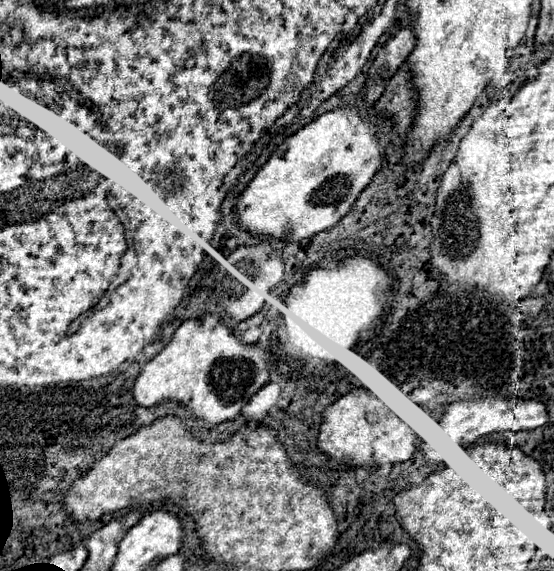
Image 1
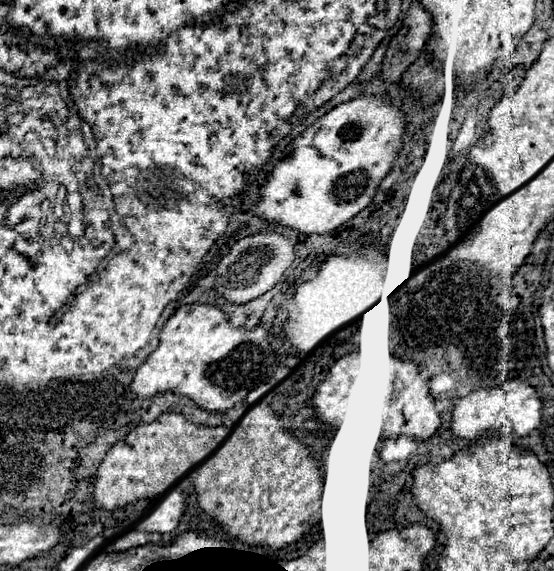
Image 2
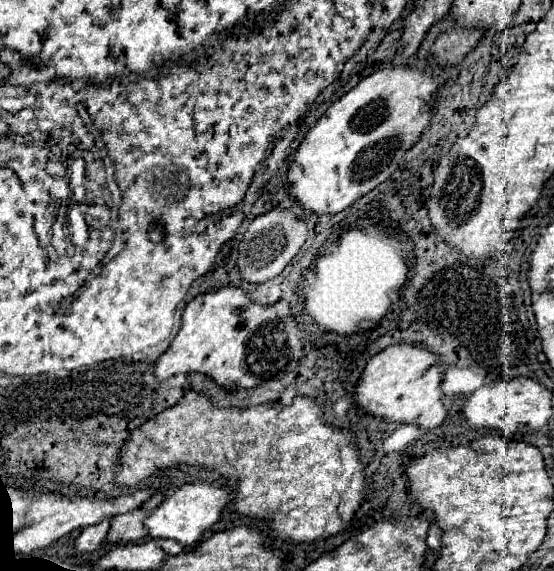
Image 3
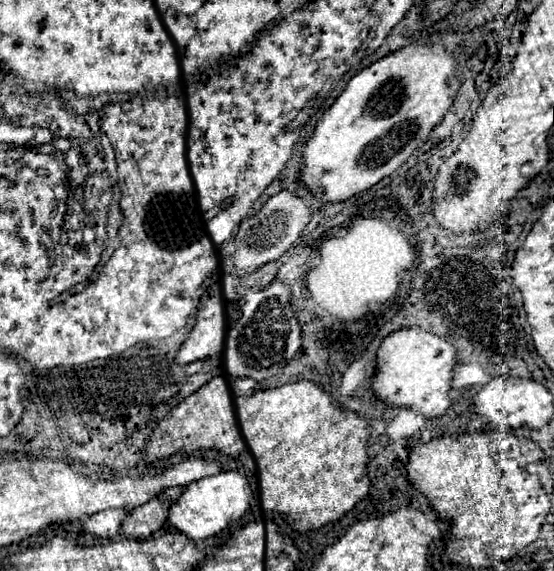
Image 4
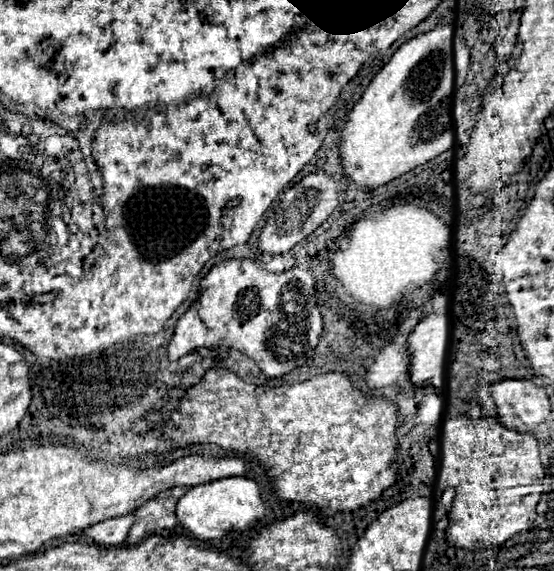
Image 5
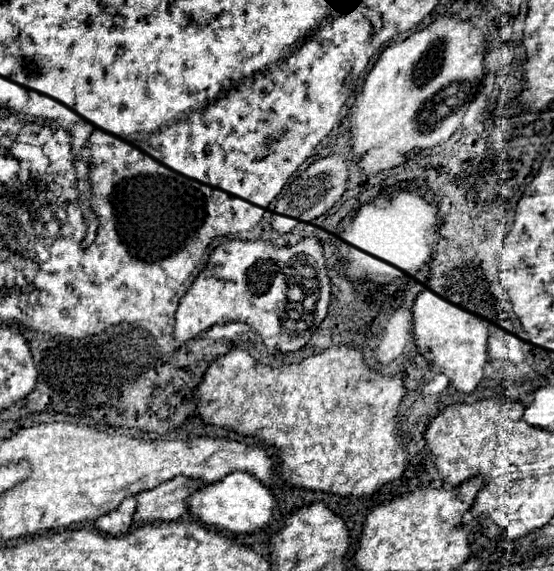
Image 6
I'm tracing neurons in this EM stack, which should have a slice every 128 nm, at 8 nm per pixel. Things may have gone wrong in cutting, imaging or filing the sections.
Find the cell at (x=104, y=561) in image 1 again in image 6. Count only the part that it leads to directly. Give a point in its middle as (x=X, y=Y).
(x=167, y=504)

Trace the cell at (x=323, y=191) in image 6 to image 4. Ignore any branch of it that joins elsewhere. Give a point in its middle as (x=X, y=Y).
(x=261, y=241)

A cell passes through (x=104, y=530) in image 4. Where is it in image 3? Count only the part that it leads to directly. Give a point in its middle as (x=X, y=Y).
(x=90, y=541)

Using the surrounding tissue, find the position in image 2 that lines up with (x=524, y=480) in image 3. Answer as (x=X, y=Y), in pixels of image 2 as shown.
(x=529, y=478)

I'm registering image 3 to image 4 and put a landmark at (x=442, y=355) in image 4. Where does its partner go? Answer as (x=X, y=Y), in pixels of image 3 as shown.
(x=446, y=354)

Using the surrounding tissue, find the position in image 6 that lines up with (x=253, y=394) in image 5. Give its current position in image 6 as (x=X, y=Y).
(x=256, y=383)

